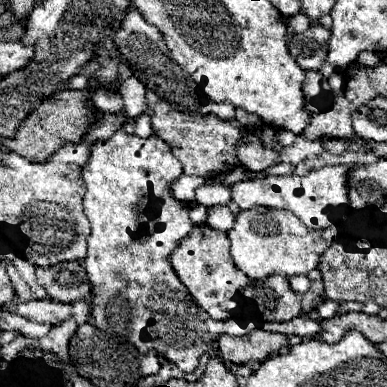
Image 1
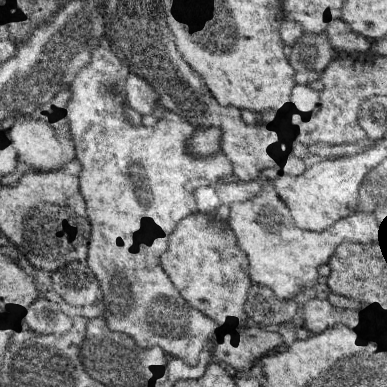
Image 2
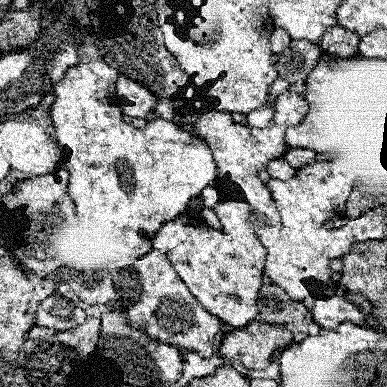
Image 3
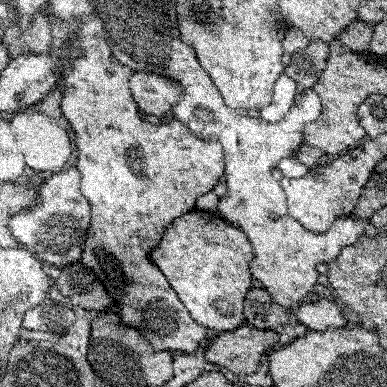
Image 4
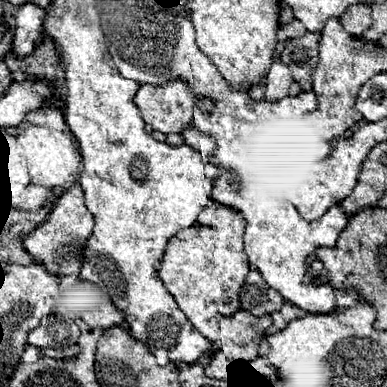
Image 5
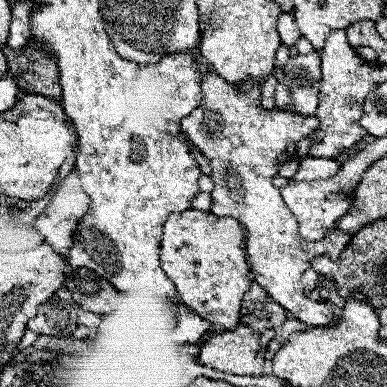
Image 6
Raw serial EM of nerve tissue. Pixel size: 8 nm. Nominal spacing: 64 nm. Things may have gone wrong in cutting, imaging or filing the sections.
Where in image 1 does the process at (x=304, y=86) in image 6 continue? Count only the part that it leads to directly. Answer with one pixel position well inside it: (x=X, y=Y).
(x=310, y=49)

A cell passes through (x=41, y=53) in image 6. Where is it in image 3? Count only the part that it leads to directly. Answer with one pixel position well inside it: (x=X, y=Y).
(x=20, y=28)

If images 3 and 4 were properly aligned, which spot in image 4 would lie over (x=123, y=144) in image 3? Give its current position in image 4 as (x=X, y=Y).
(x=135, y=140)

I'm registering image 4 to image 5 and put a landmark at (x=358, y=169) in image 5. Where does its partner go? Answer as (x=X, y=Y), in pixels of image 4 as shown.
(x=361, y=184)

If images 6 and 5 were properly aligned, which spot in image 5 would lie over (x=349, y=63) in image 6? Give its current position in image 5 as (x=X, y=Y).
(x=346, y=48)

